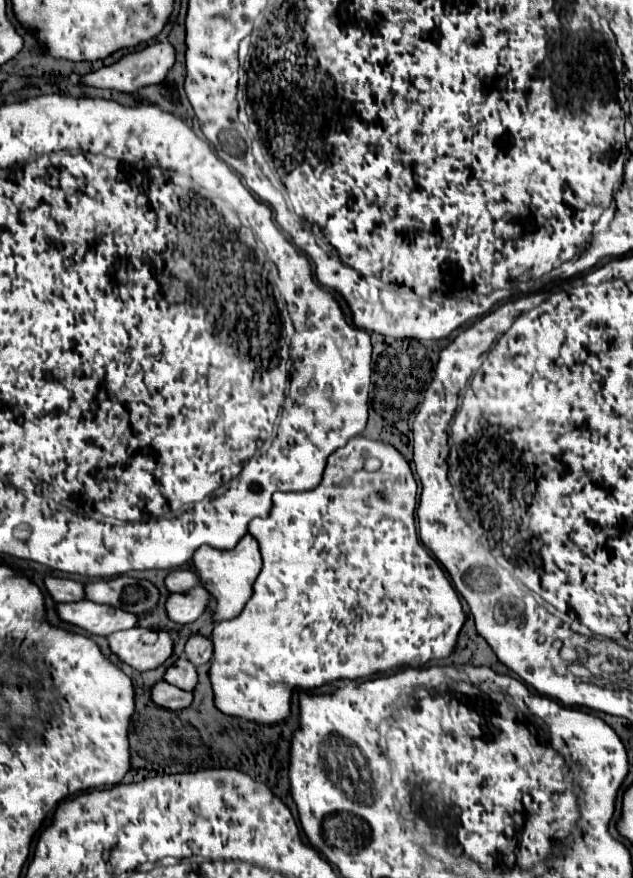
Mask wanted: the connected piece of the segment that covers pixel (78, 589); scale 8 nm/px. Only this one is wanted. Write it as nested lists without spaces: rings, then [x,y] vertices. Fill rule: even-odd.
[[[45,578],[45,586],[49,594],[55,598],[55,602],[79,602],[85,600],[85,584],[75,582],[69,578]]]

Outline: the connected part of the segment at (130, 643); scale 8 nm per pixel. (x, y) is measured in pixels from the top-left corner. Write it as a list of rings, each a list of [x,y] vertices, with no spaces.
[[[141,626],[115,632],[107,636],[107,640],[111,650],[139,672],[155,670],[173,654],[175,648],[175,642],[167,630],[151,630]]]

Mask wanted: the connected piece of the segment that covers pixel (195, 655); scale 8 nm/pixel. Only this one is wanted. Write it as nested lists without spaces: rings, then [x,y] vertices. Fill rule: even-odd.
[[[193,634],[187,640],[185,654],[195,666],[201,666],[201,664],[209,662],[213,658],[213,642],[211,642],[211,638],[207,638],[203,634]]]

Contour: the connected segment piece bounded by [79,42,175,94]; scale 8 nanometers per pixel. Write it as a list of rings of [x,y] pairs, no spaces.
[[[157,42],[157,44],[149,44],[141,52],[131,52],[127,56],[123,56],[119,62],[115,62],[111,66],[103,66],[103,68],[99,68],[95,72],[89,72],[89,74],[81,76],[79,84],[133,94],[133,92],[137,92],[137,90],[141,90],[145,86],[163,84],[163,80],[167,78],[167,74],[171,72],[173,66],[175,66],[175,48],[169,42]]]

